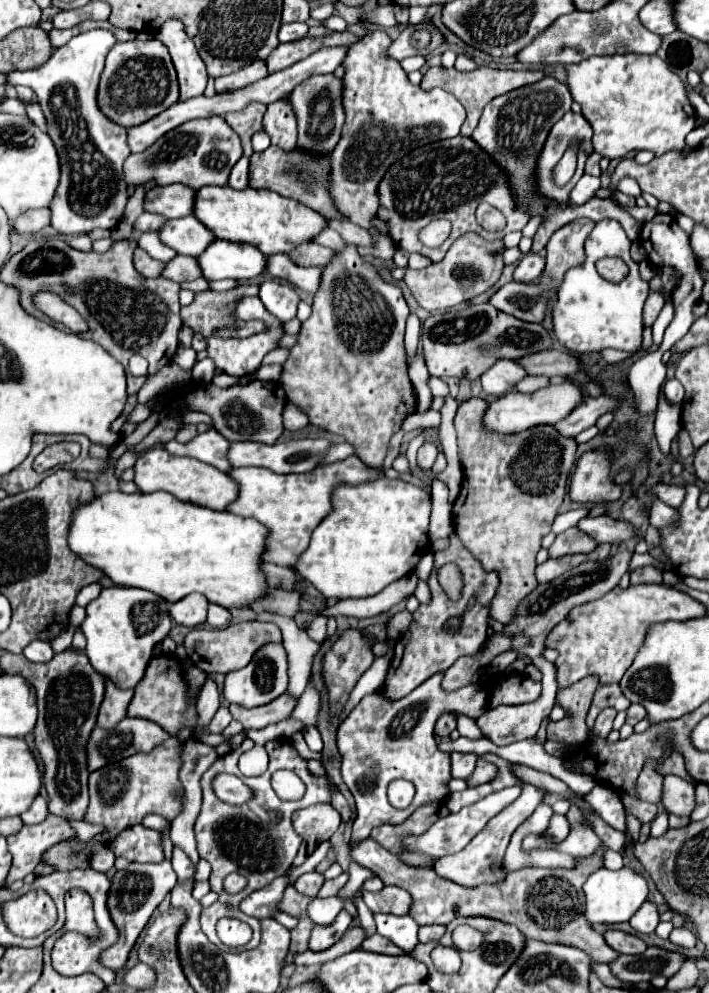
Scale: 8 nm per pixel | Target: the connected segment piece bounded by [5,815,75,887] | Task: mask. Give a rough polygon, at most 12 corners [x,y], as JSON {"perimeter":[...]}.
{"perimeter":[[63,817],[7,837],[13,865],[5,887],[33,873],[47,847],[75,831]]}

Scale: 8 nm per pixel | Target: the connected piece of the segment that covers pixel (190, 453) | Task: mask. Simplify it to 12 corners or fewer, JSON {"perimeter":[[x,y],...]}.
{"perimeter":[[215,429],[187,445],[165,443],[171,455],[205,461],[221,471],[233,469],[229,441]]}

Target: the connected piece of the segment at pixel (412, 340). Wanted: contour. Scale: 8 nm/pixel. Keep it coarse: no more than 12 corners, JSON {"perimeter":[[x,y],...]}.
{"perimeter":[[409,315],[405,333],[405,355],[413,359],[419,349],[421,323]]}

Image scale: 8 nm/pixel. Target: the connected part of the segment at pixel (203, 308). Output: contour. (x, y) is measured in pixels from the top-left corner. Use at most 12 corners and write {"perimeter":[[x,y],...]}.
{"perimeter":[[257,285],[223,293],[201,291],[181,307],[181,319],[205,337],[249,337],[265,331],[261,321],[233,315]]}

